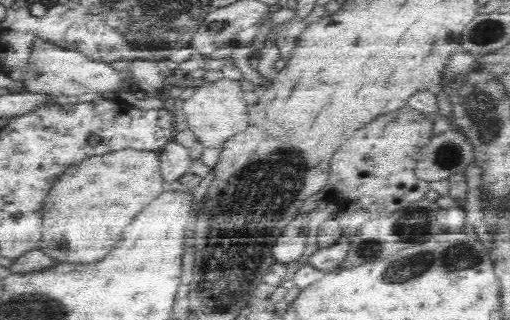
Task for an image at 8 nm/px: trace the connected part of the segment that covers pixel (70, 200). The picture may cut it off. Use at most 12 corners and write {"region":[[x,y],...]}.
{"region":[[118,149],[62,173],[40,249],[104,257],[166,187],[154,151]]}

